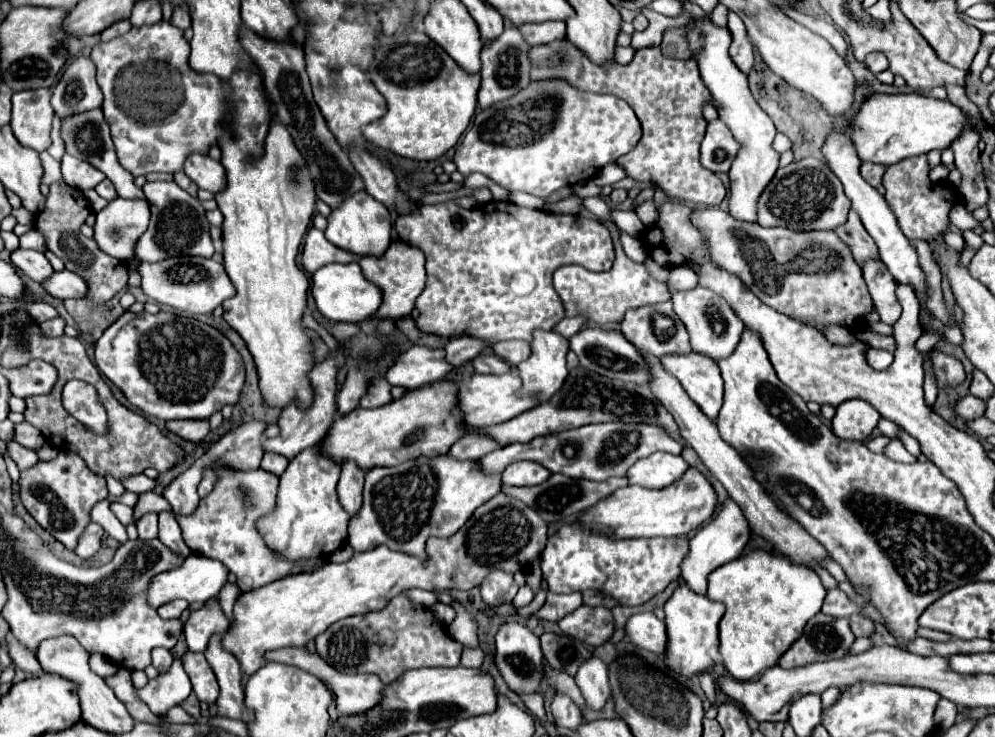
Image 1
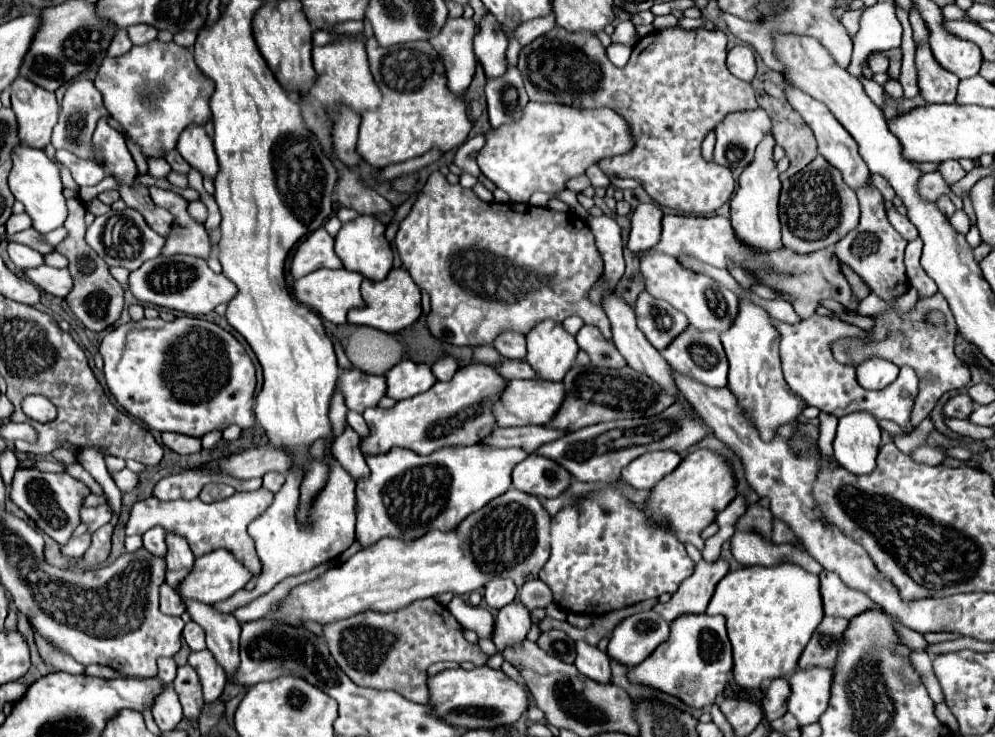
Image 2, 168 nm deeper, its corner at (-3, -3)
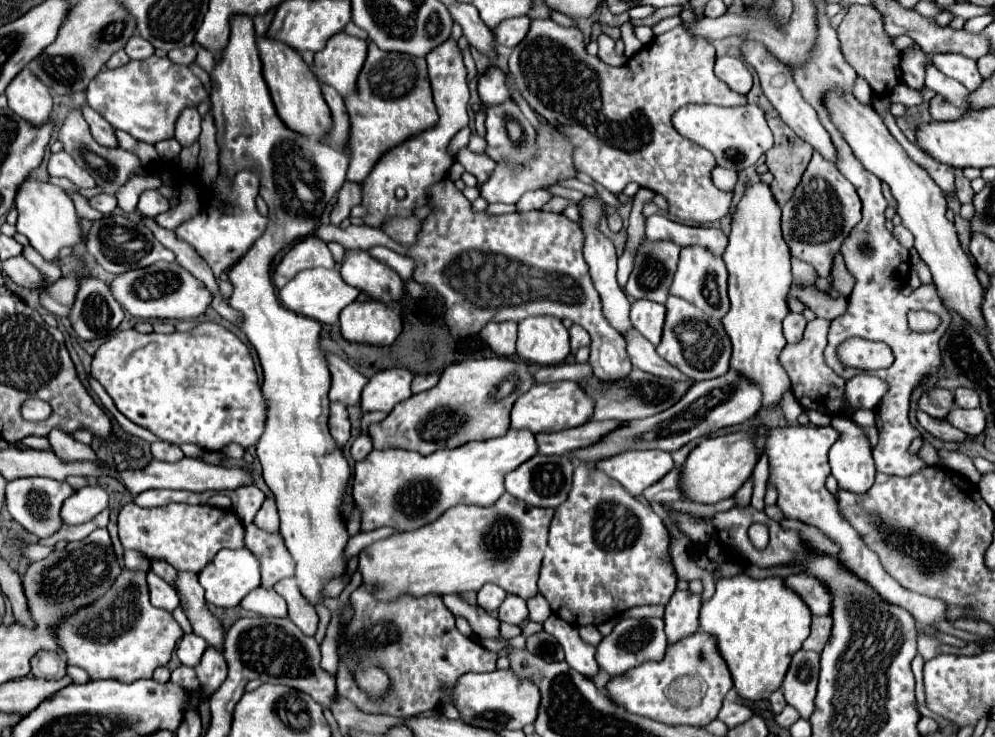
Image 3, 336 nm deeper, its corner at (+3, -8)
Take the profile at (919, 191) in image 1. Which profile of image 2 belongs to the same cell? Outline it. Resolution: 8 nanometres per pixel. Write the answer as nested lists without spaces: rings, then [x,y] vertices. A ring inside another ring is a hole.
[[[889,208],[889,210],[887,210],[887,216],[889,216],[889,222],[893,224],[893,228],[895,228],[907,242],[917,238],[917,228],[909,222],[907,216],[901,216],[895,208]]]

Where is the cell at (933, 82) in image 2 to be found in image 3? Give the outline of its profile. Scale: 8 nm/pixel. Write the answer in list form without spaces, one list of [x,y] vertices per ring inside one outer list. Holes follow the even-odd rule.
[[[935,97],[931,99],[931,115],[935,121],[955,121],[959,117],[965,115],[963,109],[955,109],[955,105],[951,105],[949,101],[945,101],[945,97]]]

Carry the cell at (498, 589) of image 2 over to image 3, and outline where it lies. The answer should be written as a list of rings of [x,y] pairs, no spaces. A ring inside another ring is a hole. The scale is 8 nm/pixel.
[[[487,583],[487,585],[483,585],[483,589],[477,591],[477,605],[491,613],[491,611],[499,609],[499,605],[503,603],[505,597],[507,597],[507,593],[499,585]]]

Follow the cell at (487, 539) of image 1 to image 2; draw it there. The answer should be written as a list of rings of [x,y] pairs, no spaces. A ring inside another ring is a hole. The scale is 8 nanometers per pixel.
[[[509,488],[499,498],[491,500],[481,510],[473,512],[473,516],[467,516],[455,530],[441,532],[431,530],[425,536],[403,542],[395,538],[383,538],[373,548],[363,548],[357,554],[353,554],[347,562],[329,568],[323,576],[295,586],[277,606],[271,610],[271,620],[277,620],[277,624],[299,624],[313,620],[321,626],[351,618],[353,614],[361,614],[365,610],[375,612],[393,612],[399,608],[405,608],[413,600],[419,598],[431,598],[443,592],[451,594],[469,594],[473,590],[479,590],[485,586],[493,576],[511,578],[517,586],[521,586],[525,580],[537,578],[539,570],[549,558],[549,514],[543,510],[539,498],[529,496],[517,488]]]

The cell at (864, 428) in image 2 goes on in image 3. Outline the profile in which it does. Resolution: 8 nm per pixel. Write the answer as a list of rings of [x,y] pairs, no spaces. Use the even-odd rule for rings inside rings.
[[[833,417],[831,427],[839,431],[839,441],[829,449],[831,473],[839,489],[851,493],[865,493],[875,481],[875,463],[871,445],[857,423],[845,417]]]

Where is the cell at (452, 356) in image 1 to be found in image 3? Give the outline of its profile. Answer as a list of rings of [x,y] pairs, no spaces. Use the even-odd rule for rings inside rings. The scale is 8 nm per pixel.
[[[429,373],[429,375],[415,375],[413,383],[411,383],[411,391],[419,393],[419,391],[427,391],[431,387],[435,387],[439,381],[439,373]]]

